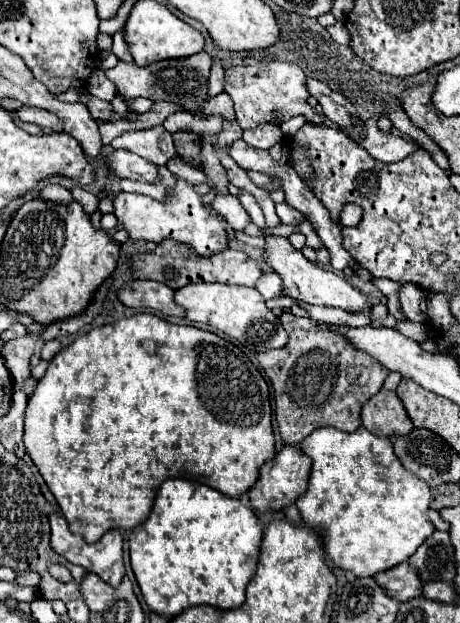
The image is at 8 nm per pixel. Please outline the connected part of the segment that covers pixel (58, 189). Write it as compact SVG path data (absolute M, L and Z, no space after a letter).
M48 184L42 188L40 196L44 200L54 200L54 202L72 202L72 194L68 188L60 186L60 184Z

